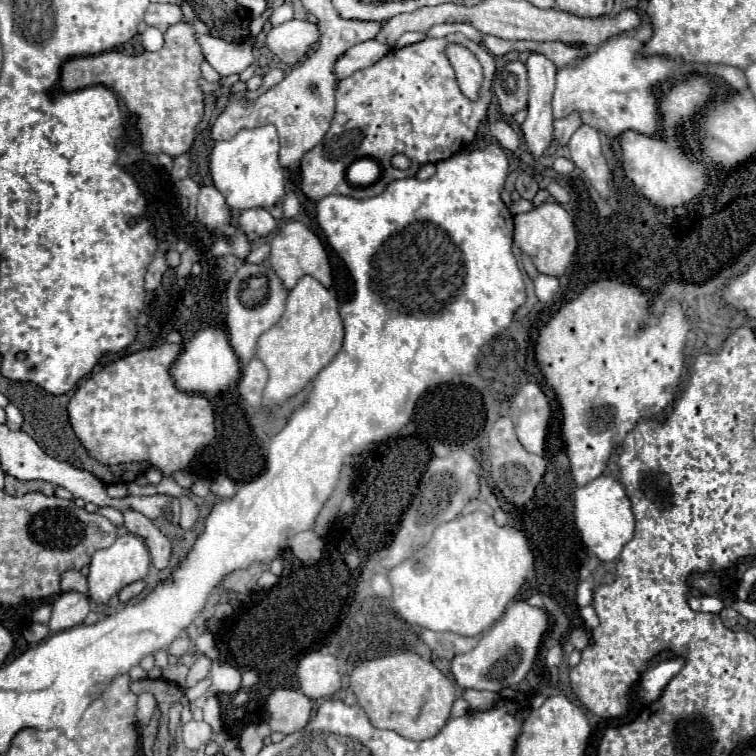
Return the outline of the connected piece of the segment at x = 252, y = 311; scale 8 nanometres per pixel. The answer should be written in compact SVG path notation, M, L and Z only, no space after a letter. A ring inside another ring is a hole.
M243 264L239 268L239 274L231 280L229 288L227 288L227 316L225 316L225 324L227 324L227 332L229 332L229 344L233 346L233 350L237 352L241 364L245 366L253 356L255 356L255 344L259 340L259 336L263 332L267 332L271 326L275 326L275 322L279 322L279 318L283 316L283 306L287 302L287 290L283 288L283 284L279 282L277 274L271 270L271 266L267 264ZM251 276L265 276L269 280L269 296L263 304L255 306L255 308L247 308L241 300L239 300L239 286L241 280L247 280Z

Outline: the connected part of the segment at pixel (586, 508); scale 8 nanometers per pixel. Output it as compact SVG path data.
M599 476L597 480L589 482L583 488L577 488L573 504L573 518L575 526L579 530L579 536L583 544L601 560L601 562L613 562L619 558L623 546L633 538L635 518L631 514L631 502L621 486L621 482L613 476Z

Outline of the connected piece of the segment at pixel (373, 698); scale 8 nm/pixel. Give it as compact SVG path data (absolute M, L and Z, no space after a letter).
M397 652L359 664L351 672L351 688L375 728L393 730L411 740L433 738L449 720L455 702L453 682L415 652Z

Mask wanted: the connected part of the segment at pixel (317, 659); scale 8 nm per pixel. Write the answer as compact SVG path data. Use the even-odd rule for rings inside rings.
M321 650L309 652L299 660L297 678L303 694L307 694L311 700L329 698L341 690L337 658Z

